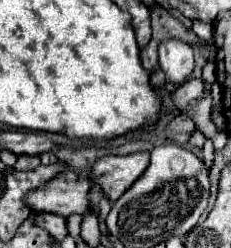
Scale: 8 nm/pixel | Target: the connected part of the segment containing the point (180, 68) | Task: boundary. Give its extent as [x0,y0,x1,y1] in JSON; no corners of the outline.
[160,40,194,84]

